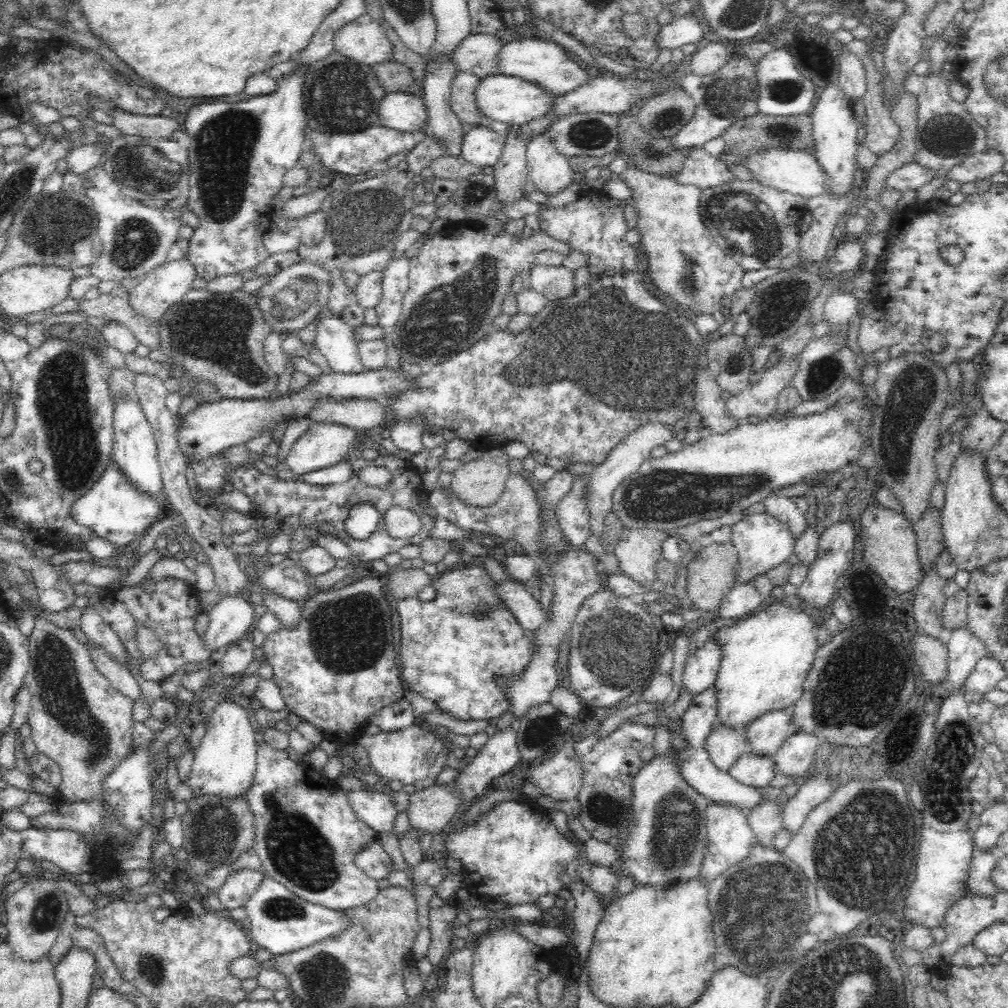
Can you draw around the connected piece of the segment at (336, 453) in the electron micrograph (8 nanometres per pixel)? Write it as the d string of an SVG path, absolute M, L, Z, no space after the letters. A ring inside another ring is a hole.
M314 421L291 446L285 463L294 475L334 466L347 458L358 432L336 422Z

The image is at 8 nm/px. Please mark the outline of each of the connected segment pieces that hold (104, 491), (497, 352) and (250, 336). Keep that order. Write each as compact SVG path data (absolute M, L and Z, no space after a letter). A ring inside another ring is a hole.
M110 456L108 466L94 486L72 504L71 515L86 532L105 538L114 547L126 546L138 538L156 522L159 515L158 503L154 496L142 492L120 469Z
M595 189L582 190L582 194L573 202L566 204L563 208L554 208L546 206L546 204L538 204L538 218L540 229L544 230L551 238L560 240L564 244L568 244L570 250L578 251L586 257L586 280L582 286L578 287L578 292L572 294L567 299L557 299L549 301L538 314L534 315L532 322L528 328L522 332L508 332L507 329L496 329L494 332L487 334L482 340L477 340L470 348L464 349L458 354L452 355L448 360L444 360L440 364L435 364L428 372L422 372L417 376L413 389L404 393L402 396L396 397L394 400L383 401L389 407L392 420L398 422L402 418L408 416L416 416L421 414L427 420L430 427L444 428L455 433L456 438L462 439L474 449L479 451L487 451L492 447L503 446L511 441L519 441L524 443L526 448L533 453L544 454L546 456L546 464L556 471L562 471L564 466L568 464L576 464L576 462L590 462L590 464L600 464L606 460L608 453L624 440L628 440L628 436L632 436L632 432L636 432L638 428L644 424L656 423L661 417L666 428L672 428L674 424L681 418L695 410L695 402L693 392L695 390L695 376L698 369L706 369L707 360L705 356L706 341L700 335L694 318L690 313L682 311L680 308L672 308L662 302L658 298L655 290L649 284L647 270L644 270L644 262L640 260L640 246L638 243L631 244L625 240L625 235L629 231L624 216L629 212L626 203L619 206L611 206L611 199L602 190ZM612 271L612 276L605 276L603 272Z
M190 288L178 302L168 307L159 319L160 350L156 349L147 354L148 359L163 364L166 359L178 360L181 368L189 376L211 382L217 386L219 396L228 398L266 398L275 393L278 375L267 363L263 351L264 339L274 331L267 323L263 310L258 307L258 294L246 293L239 289L233 292L212 293L210 291Z

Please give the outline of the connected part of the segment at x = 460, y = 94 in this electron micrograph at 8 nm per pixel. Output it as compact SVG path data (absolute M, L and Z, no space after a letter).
M463 70L458 71L454 75L451 86L452 94L449 101L452 112L456 113L463 127L466 124L480 122L480 118L482 117L475 97L480 79L482 78Z

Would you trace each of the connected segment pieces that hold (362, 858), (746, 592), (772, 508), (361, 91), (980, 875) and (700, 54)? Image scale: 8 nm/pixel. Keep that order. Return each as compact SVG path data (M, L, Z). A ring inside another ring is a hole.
M378 837L375 840L370 840L362 850L355 854L354 863L364 871L366 876L377 881L386 878L392 870L395 870L394 862L390 859L390 855L383 850Z
M737 582L736 586L724 596L715 614L740 621L763 606L762 595L756 590L753 582Z
M770 492L761 500L764 503L765 512L775 516L780 522L783 522L793 537L798 539L802 530L806 528L806 519L804 513L798 510L798 506L792 498Z
M336 50L309 66L303 90L310 131L330 134L360 132L380 125L378 107L388 93L371 66L356 62Z
M973 848L973 857L969 866L968 878L966 880L966 891L982 896L992 896L998 889L991 879L992 871L997 863L997 856L990 850Z
M724 40L702 42L690 58L690 70L694 74L716 72L720 66L726 64L733 53L731 48L724 43Z

